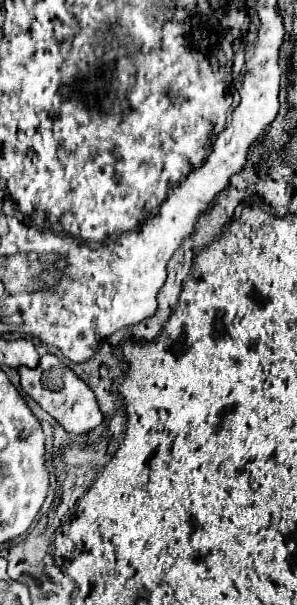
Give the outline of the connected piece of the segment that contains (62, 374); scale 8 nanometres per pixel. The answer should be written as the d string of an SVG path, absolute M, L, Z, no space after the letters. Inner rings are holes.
M46 353L46 355L42 355L38 367L34 367L34 369L22 367L18 371L20 371L24 393L28 393L32 399L36 399L40 403L40 407L46 413L50 413L70 433L76 433L76 435L88 433L90 429L98 427L104 421L94 391L56 355Z

